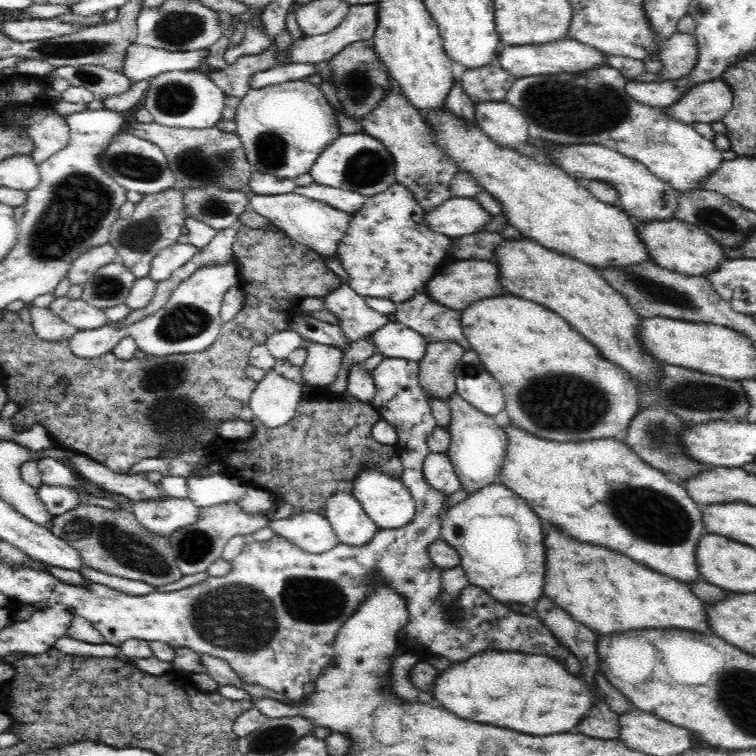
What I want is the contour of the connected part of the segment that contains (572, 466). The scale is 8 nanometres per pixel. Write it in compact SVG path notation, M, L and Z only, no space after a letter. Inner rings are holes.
M511 423L502 429L508 446L500 482L521 496L542 522L554 524L574 540L622 552L689 586L702 580L696 565L696 546L704 534L701 506L680 482L670 482L672 478L644 464L626 443L615 438L556 442L532 436ZM614 468L628 470L624 474L634 478L628 482L622 478L622 482L612 476L620 472Z

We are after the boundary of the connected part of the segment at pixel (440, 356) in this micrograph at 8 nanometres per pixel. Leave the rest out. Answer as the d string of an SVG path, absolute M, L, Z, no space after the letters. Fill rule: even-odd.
M438 341L428 343L424 358L418 362L420 387L427 396L450 402L450 395L457 390L455 365L460 362L464 348L456 342Z

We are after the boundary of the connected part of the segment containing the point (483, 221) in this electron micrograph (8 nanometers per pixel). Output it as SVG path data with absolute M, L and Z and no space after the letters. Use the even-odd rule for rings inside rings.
M453 197L432 211L425 212L424 223L430 231L454 238L484 231L490 216L478 200Z

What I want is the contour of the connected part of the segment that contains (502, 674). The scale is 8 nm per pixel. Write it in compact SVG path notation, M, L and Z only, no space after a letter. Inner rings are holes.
M496 651L482 652L442 672L434 684L434 698L460 718L512 728L530 736L570 732L596 704L594 689L568 674L552 657Z

